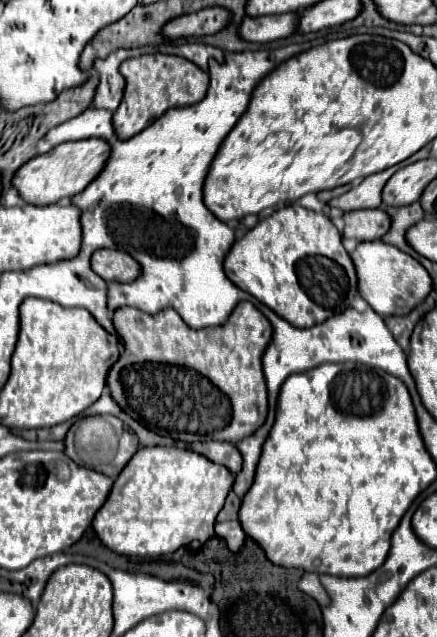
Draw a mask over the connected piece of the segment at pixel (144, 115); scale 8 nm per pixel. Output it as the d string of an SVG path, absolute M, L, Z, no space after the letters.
M149 53L135 59L127 59L121 63L121 75L127 81L125 95L117 111L113 113L115 133L121 139L129 139L149 127L155 119L159 119L171 107L183 107L199 103L209 87L209 75L199 69L193 61L187 61L179 55L167 53Z

